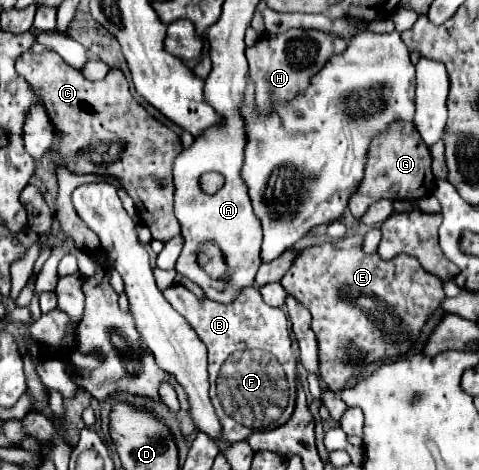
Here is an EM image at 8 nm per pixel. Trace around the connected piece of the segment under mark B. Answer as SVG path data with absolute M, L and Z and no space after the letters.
M173 284L169 286L165 292L167 302L191 324L191 328L197 332L197 336L201 338L201 342L207 346L209 350L209 398L215 406L215 380L219 376L219 370L223 366L223 362L237 350L245 350L245 348L259 348L265 352L271 352L275 358L279 358L285 374L287 374L287 382L289 382L289 402L287 410L283 414L283 418L279 420L285 422L291 412L293 412L293 404L295 404L295 376L297 376L297 358L291 350L291 338L289 338L289 330L287 330L287 316L281 312L281 308L273 308L267 306L259 294L257 288L243 288L239 292L239 298L235 298L235 302L231 304L219 304L213 300L199 300L195 294L191 294L187 288Z

